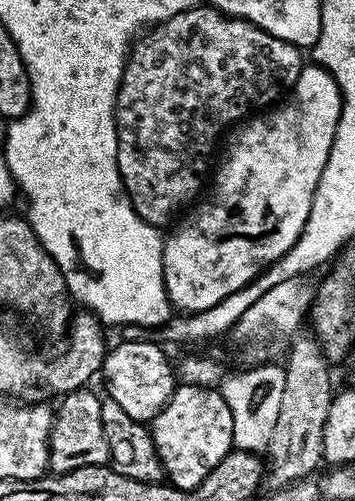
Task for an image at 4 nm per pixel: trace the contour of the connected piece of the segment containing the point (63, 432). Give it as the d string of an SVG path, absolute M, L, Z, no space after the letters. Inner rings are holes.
M79 387L77 391L59 400L52 420L52 432L48 438L48 466L57 475L65 475L74 469L99 467L108 463L108 446L102 429L102 399L92 389Z

